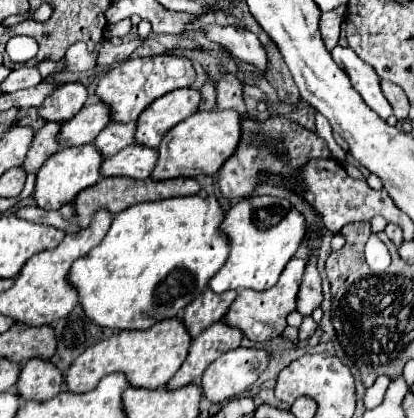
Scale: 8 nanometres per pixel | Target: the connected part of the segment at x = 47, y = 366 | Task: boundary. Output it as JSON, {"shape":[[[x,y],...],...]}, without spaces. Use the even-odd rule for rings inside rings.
{"shape":[[[33,357],[21,365],[21,375],[17,381],[17,393],[23,399],[47,401],[61,391],[63,375],[57,365],[49,359]]]}

